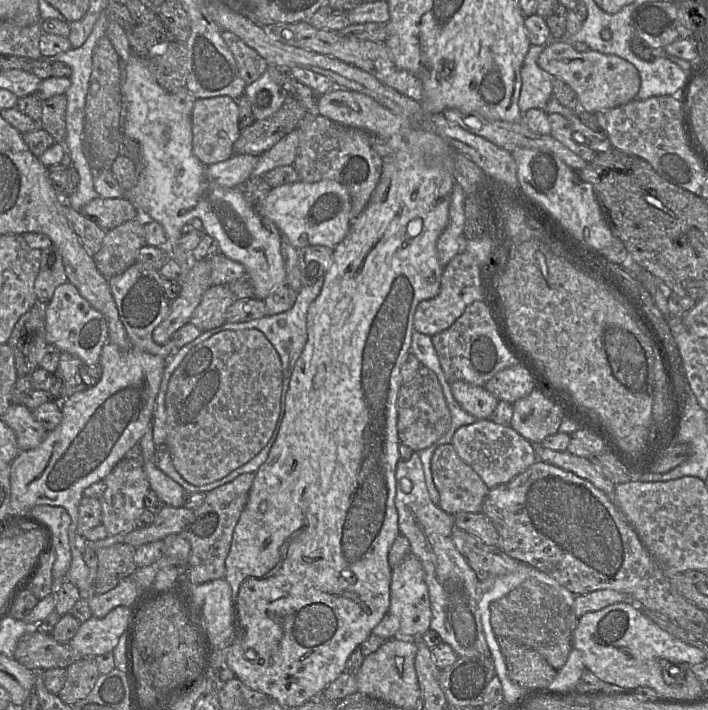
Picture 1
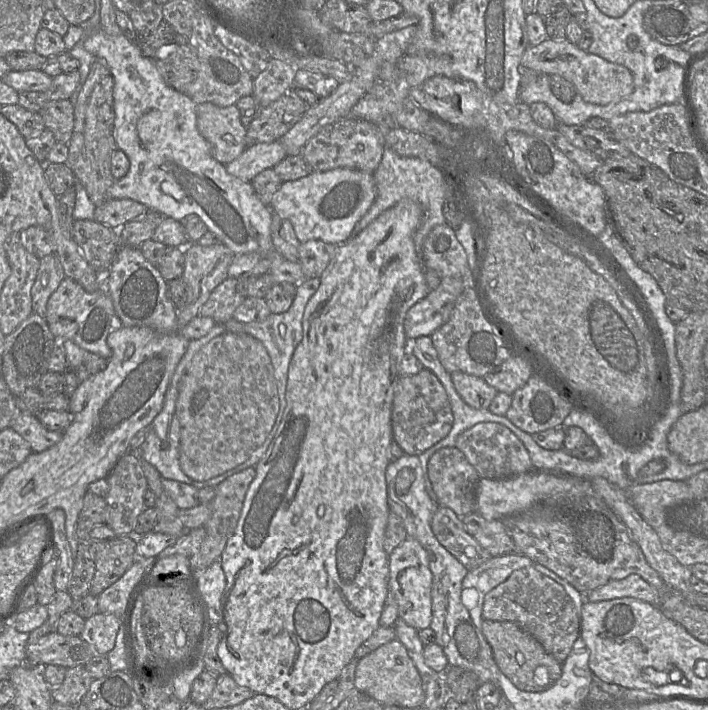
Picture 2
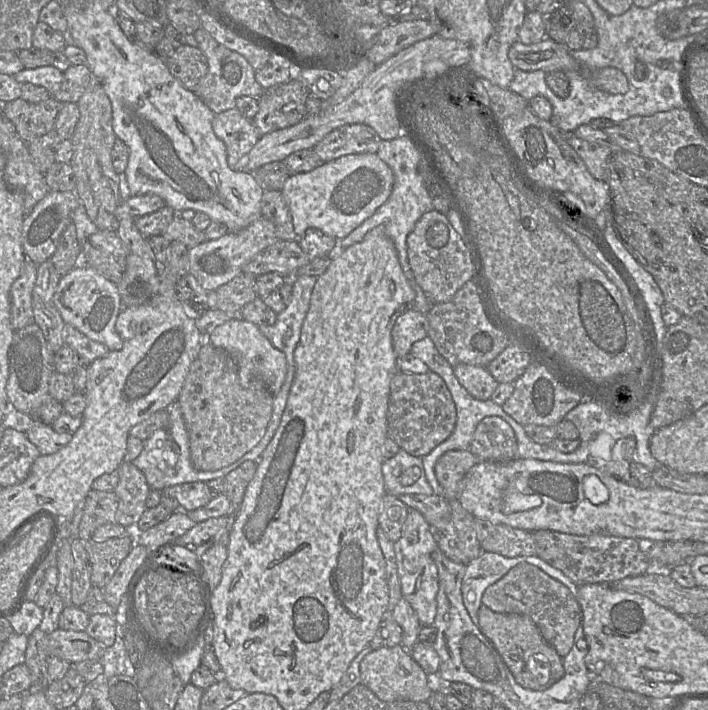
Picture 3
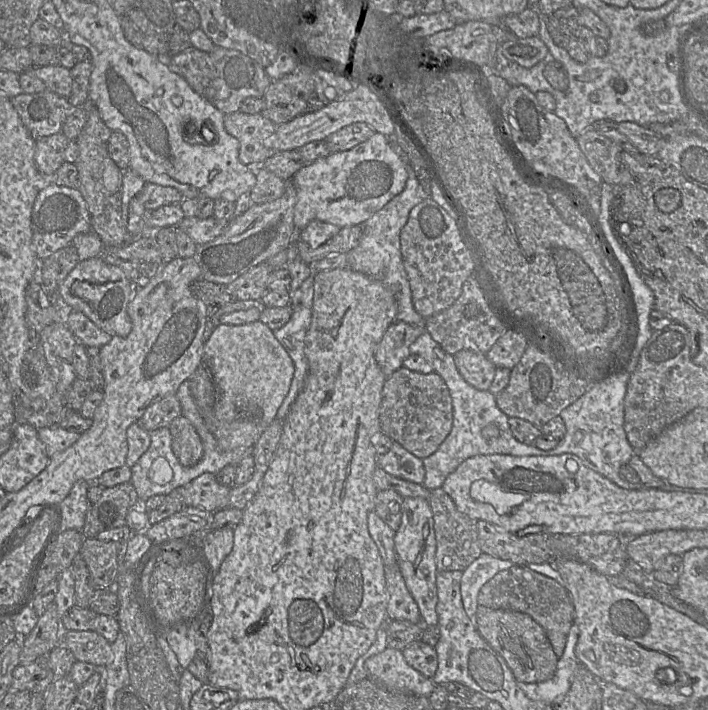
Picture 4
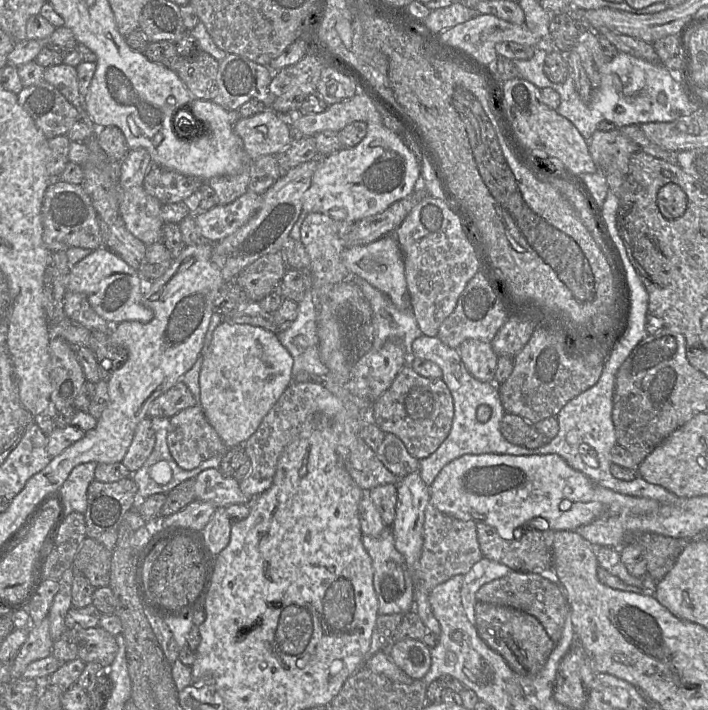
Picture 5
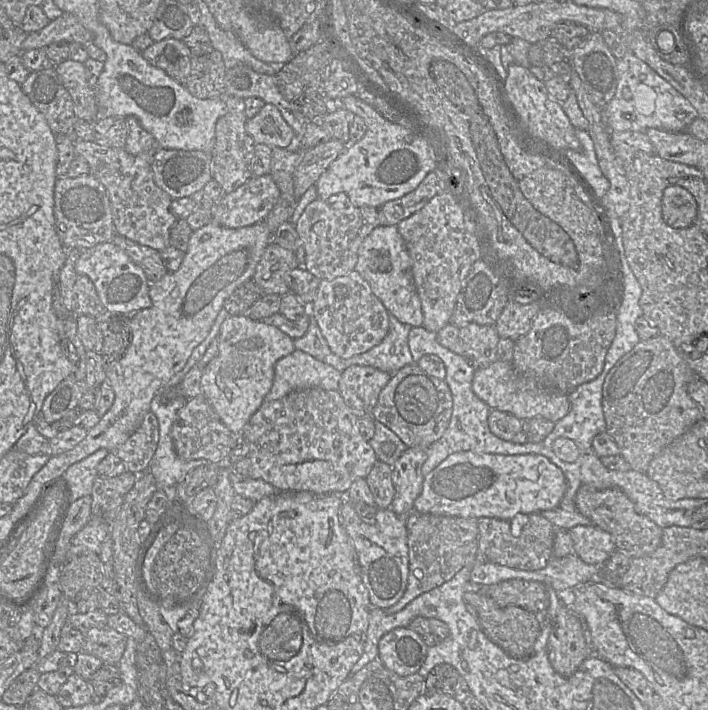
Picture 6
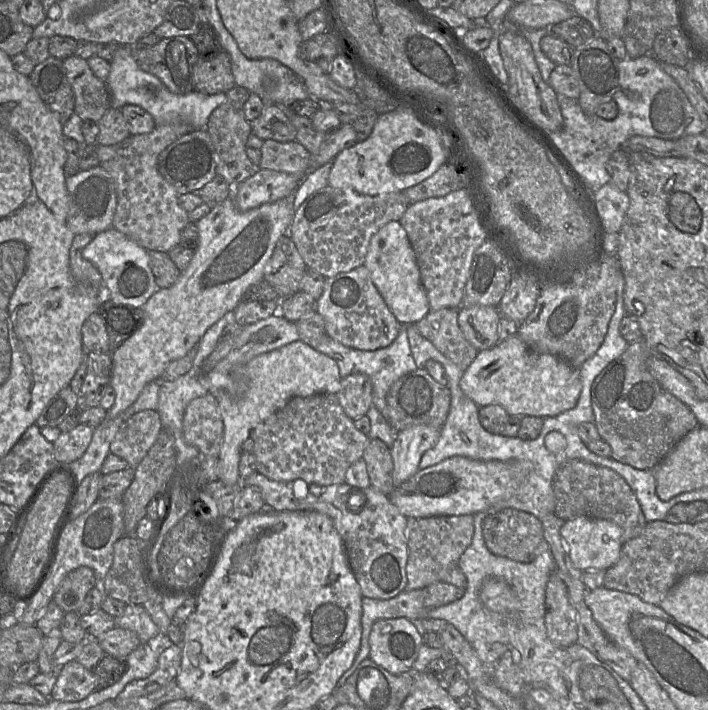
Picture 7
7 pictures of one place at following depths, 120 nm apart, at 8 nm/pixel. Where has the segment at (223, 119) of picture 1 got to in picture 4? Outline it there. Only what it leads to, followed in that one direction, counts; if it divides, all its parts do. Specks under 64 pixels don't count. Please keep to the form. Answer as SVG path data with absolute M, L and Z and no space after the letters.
M238 111L225 115L224 126L239 141L239 160L244 165L262 165L272 155L269 140L276 125L260 113L251 115Z

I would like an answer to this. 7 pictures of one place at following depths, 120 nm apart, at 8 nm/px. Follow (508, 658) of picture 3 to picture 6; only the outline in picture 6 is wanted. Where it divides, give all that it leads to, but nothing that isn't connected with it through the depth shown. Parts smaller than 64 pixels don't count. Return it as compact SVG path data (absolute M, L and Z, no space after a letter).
M470 591L465 592L463 597L475 609L480 627L489 640L516 659L527 659L534 654L535 642L540 634L537 615L515 605L502 605L485 595Z

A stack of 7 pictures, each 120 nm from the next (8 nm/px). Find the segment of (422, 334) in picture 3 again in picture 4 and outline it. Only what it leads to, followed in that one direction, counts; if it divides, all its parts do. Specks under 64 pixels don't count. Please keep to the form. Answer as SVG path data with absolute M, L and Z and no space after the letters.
M404 321L393 322L377 344L374 357L386 377L391 376L403 365L410 353L410 345L426 331Z

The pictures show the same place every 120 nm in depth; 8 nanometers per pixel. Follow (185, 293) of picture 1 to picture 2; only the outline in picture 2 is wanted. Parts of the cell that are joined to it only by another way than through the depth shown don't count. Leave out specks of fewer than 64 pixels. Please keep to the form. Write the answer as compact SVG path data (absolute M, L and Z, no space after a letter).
M198 242L188 243L184 247L185 264L182 280L185 283L186 299L183 305L177 308L179 327L184 326L199 314L199 309L208 300L216 286L228 277L228 267L235 254L221 242L211 246L202 246Z

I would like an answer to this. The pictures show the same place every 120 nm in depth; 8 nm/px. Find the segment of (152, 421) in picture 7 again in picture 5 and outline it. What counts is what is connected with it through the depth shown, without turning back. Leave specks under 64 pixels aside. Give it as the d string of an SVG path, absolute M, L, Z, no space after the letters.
M147 416L139 422L133 440L122 460L131 473L143 466L154 449L156 438L151 419Z

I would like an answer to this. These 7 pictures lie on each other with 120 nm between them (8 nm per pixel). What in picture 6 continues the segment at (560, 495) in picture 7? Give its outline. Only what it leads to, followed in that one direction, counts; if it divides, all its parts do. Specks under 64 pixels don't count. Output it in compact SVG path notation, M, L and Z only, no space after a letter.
M583 484L575 495L575 507L593 525L611 535L616 551L625 553L631 559L648 556L661 544L662 529L646 516L639 514L633 503L619 488L596 489Z

